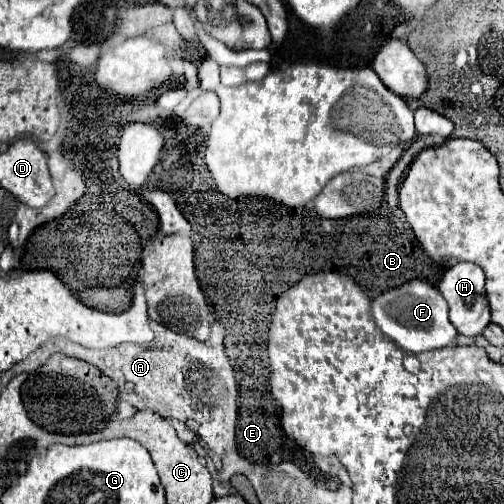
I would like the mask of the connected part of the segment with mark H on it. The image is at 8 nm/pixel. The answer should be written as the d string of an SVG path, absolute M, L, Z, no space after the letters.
M459 262L445 272L439 282L439 292L449 304L449 318L455 330L463 336L479 336L491 322L491 308L485 296L485 274L473 262Z

